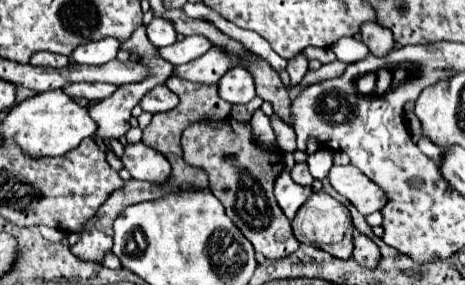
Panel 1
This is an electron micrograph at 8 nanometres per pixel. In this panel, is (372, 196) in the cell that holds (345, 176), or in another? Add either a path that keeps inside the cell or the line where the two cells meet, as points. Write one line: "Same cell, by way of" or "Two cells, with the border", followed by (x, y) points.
Same cell, by way of (359, 189)

